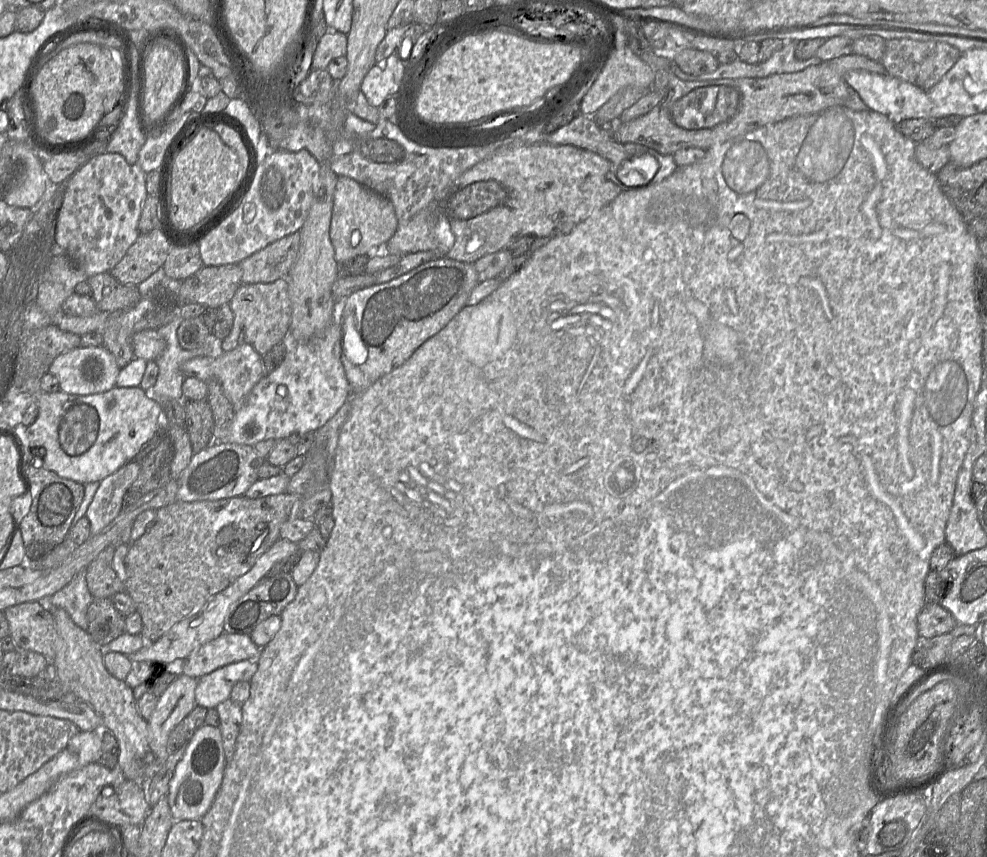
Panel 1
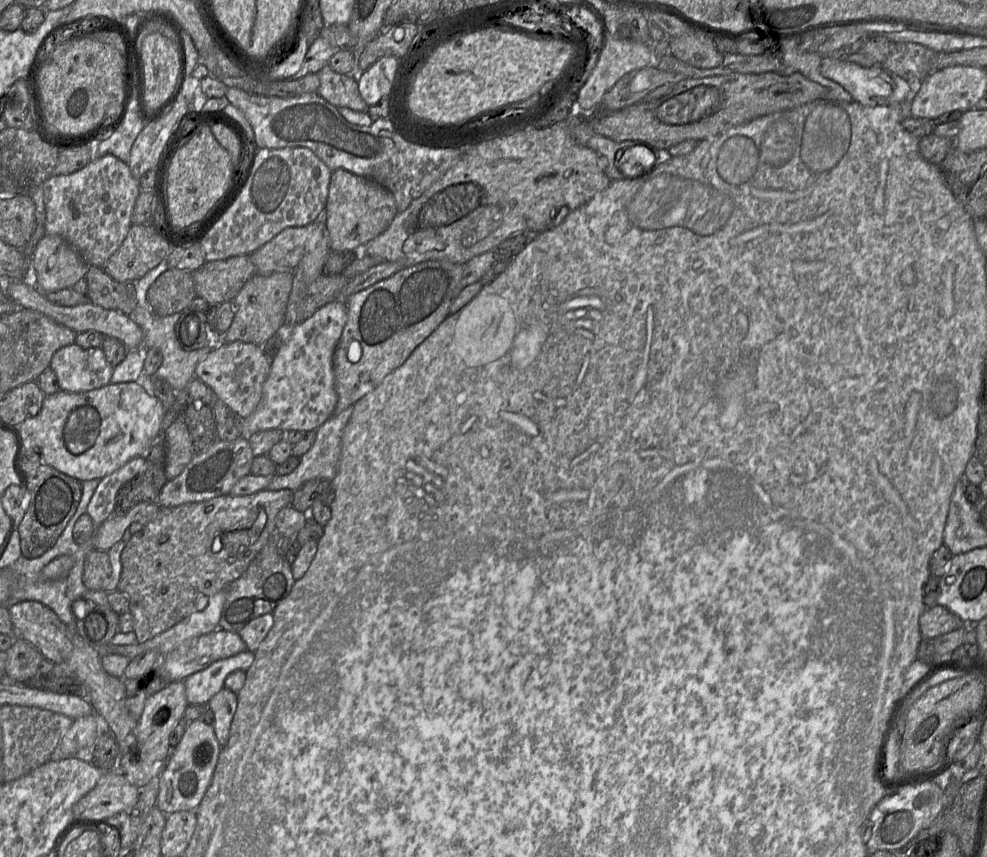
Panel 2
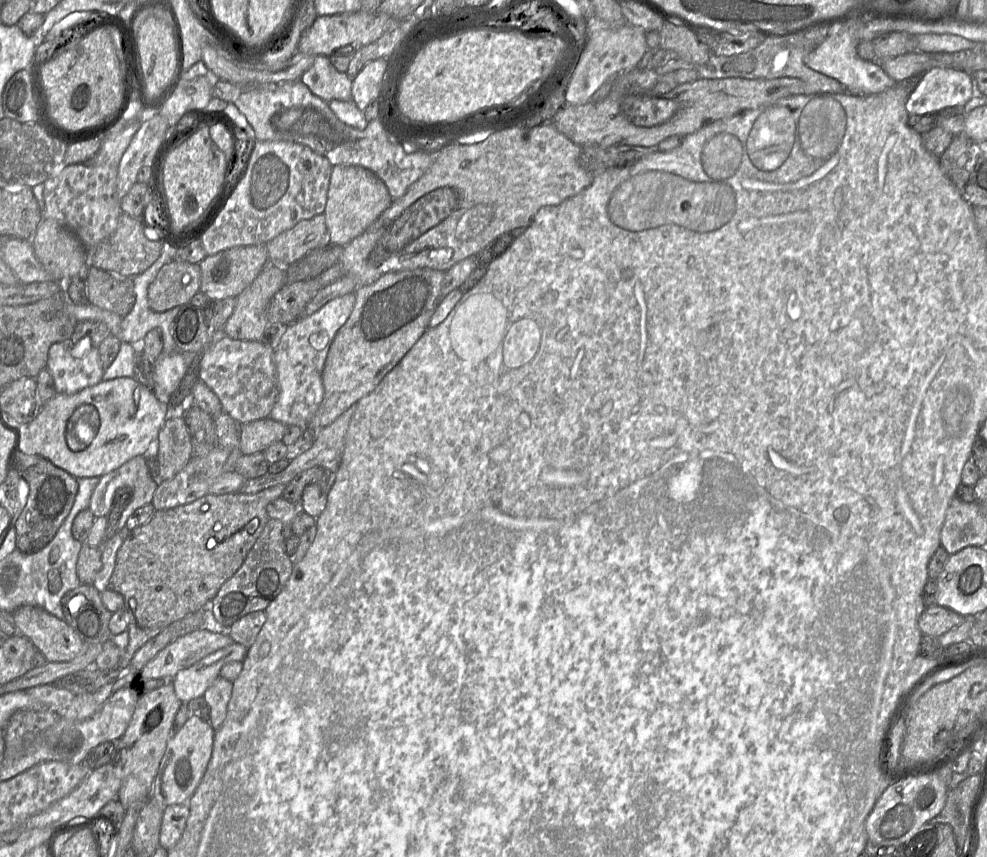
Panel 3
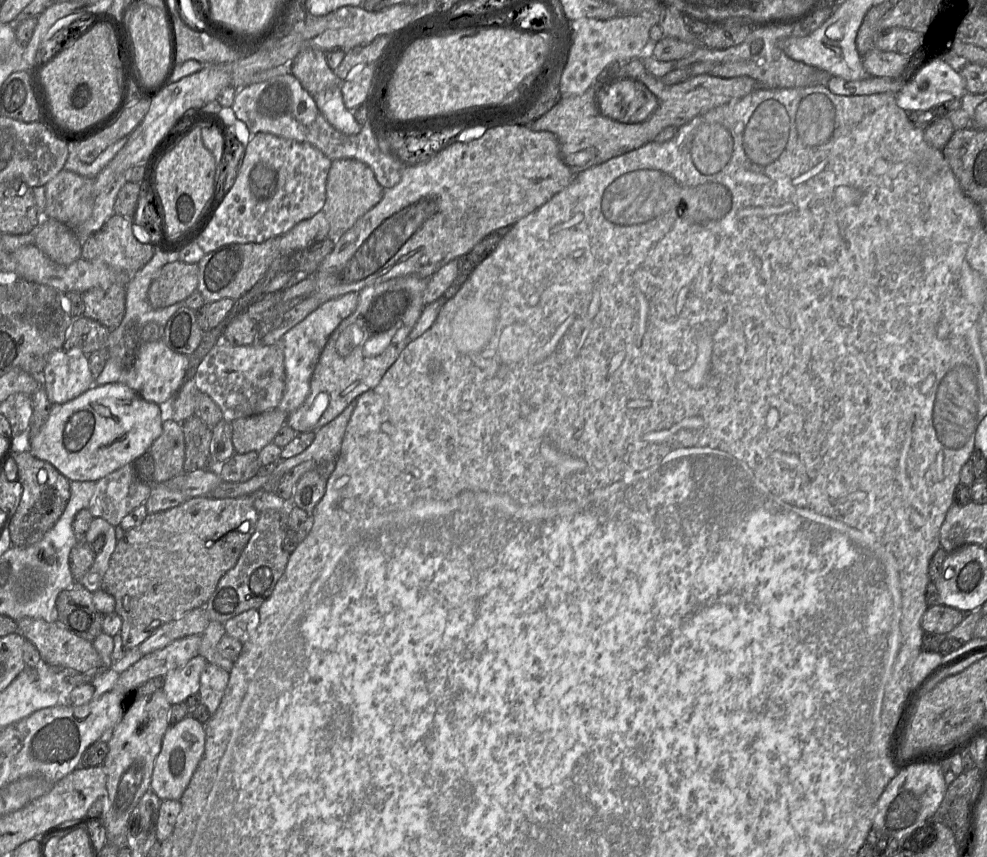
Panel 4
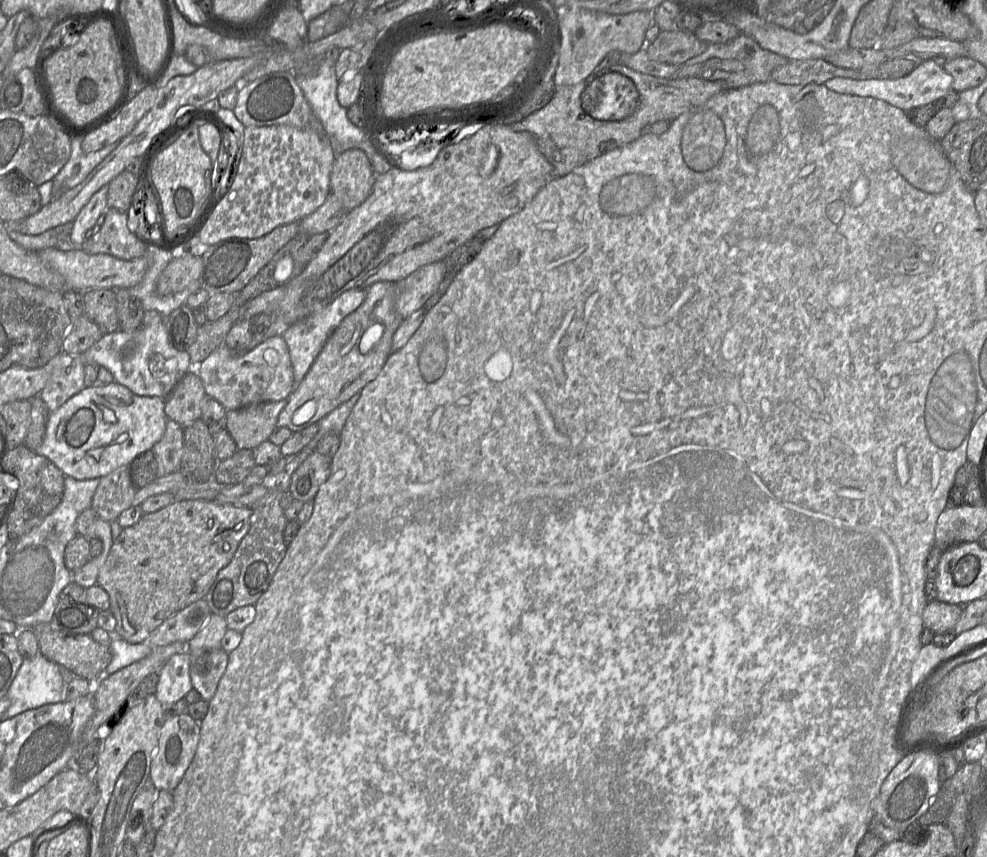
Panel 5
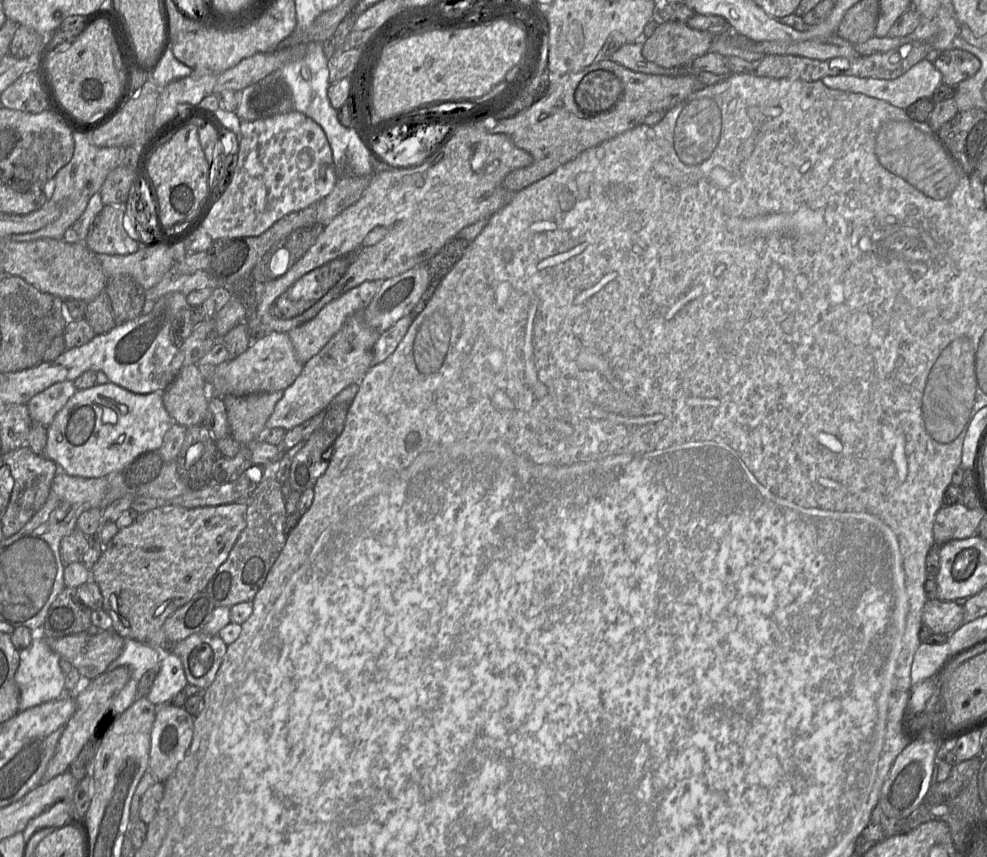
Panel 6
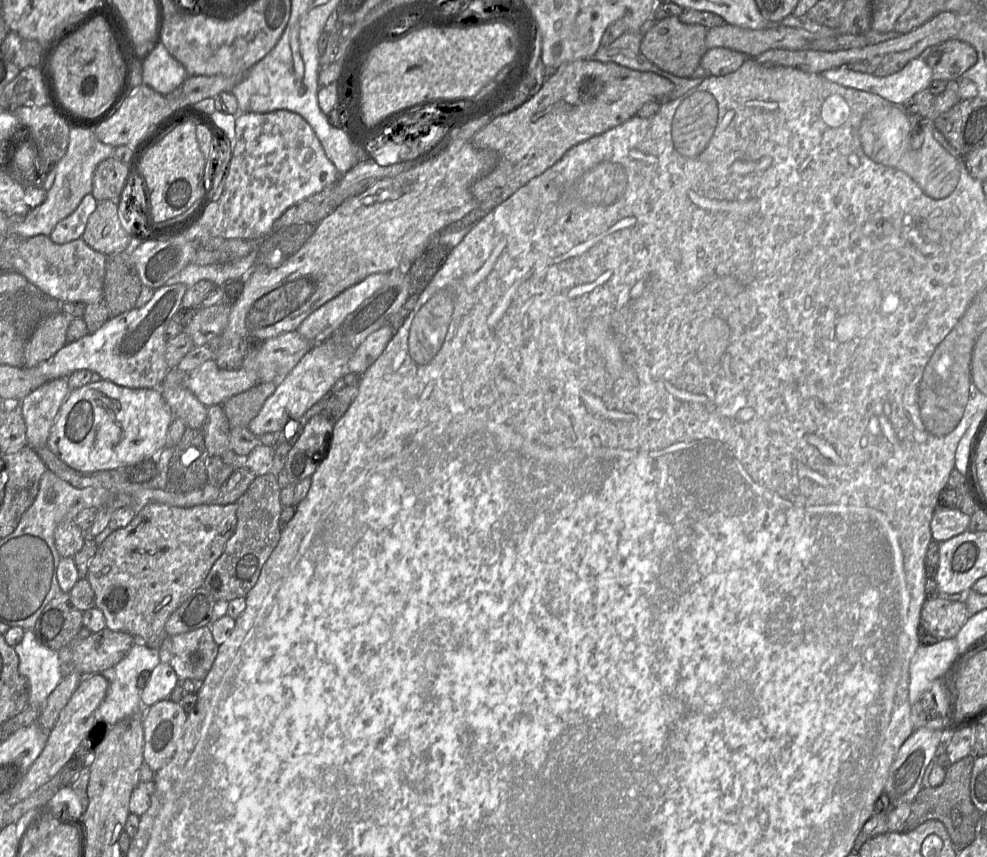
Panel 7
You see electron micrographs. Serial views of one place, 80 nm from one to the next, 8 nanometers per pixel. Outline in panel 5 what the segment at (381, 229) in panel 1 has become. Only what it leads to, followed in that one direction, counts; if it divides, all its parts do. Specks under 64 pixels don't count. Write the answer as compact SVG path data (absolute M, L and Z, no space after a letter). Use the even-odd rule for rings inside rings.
M349 149L337 155L330 173L330 194L341 200L345 215L367 199L375 177L363 151Z

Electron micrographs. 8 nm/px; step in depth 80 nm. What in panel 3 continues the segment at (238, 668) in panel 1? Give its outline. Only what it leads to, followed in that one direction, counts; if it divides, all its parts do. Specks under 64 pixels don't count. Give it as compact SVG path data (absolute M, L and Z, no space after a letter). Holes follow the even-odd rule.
M236 642L221 648L189 668L181 670L170 680L175 694L182 704L190 700L203 697L211 683L220 677L221 668L231 662L243 662L248 649Z

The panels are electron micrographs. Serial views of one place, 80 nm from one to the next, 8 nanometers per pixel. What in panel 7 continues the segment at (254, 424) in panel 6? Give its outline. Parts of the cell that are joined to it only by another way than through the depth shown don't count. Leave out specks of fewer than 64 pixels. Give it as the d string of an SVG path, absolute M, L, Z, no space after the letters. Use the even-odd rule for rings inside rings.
M260 382L222 404L230 426L247 427L267 398L275 391L277 385L271 382Z

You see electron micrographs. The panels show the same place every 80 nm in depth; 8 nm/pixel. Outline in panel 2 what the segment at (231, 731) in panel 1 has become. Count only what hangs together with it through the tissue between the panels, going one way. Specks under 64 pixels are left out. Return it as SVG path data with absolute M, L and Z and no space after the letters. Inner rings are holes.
M224 687L209 700L207 706L213 711L212 726L219 744L223 747L229 738L231 723L237 708L237 696Z

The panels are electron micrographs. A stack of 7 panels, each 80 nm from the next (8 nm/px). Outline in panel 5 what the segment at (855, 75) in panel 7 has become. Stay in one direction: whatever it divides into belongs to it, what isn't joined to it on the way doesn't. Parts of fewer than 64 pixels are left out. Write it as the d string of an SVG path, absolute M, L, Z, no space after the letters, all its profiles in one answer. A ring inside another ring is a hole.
M928 59L920 63L911 73L898 79L858 80L846 77L834 77L827 80L825 86L837 93L873 97L883 100L903 111L932 104L948 94L952 88L953 78L942 67L942 60Z

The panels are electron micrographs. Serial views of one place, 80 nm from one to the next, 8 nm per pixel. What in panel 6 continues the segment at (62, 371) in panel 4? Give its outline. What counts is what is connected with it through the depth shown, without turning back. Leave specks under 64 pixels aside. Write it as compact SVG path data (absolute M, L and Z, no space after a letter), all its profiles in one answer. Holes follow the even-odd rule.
M64 380L35 395L26 404L32 423L48 427L76 391L74 381Z

